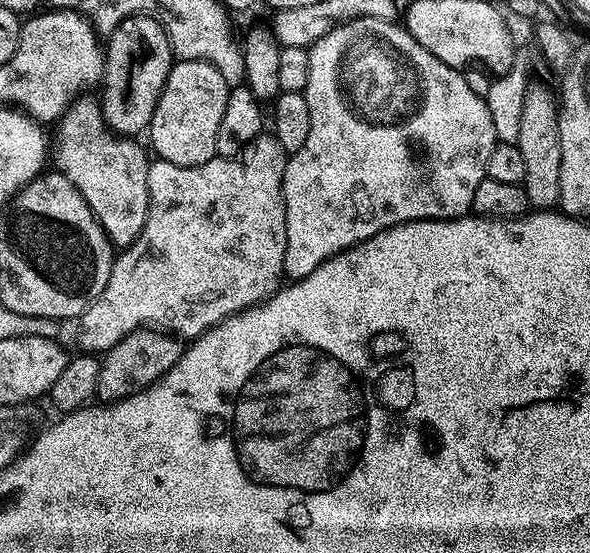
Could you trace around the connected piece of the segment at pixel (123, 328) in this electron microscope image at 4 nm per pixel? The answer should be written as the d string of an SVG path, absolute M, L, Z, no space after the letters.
M263 135L252 139L248 147L236 157L220 157L215 155L208 163L200 163L196 167L180 167L161 159L151 160L148 171L148 219L140 231L138 238L130 245L125 246L115 256L114 266L108 275L108 283L104 283L104 291L92 304L77 318L78 345L83 354L101 355L123 341L128 335L138 329L154 329L157 333L167 333L178 339L193 339L207 333L213 325L219 325L226 317L233 317L254 305L261 305L278 292L284 281L282 268L284 267L284 247L286 246L286 216L284 215L284 167L288 154L284 147L272 135Z

